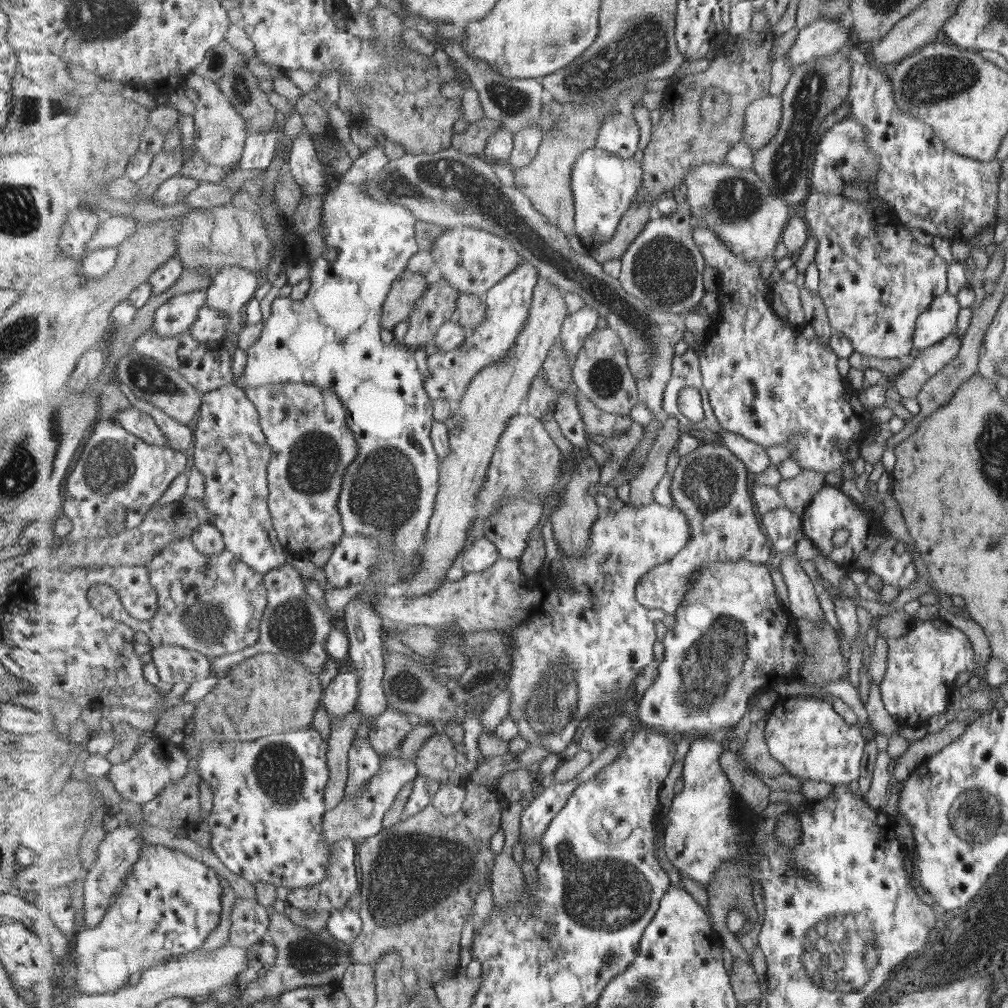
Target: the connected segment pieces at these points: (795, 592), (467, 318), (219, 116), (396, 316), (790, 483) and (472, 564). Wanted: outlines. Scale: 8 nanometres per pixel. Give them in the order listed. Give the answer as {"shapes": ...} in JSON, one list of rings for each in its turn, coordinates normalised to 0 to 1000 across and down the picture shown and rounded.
{"shapes":[[[[789,543],[781,547],[782,552],[776,552],[771,557],[775,567],[778,569],[784,595],[784,605],[791,613],[800,613],[806,617],[817,615],[816,603],[811,595],[810,585],[812,584],[803,569],[795,563],[795,560],[788,553]]],[[[457,290],[453,303],[455,303],[453,309],[454,321],[460,324],[462,329],[459,338],[461,340],[463,334],[469,333],[474,323],[483,316],[483,300],[479,293]]],[[[190,72],[185,76],[183,87],[184,89],[189,87],[197,93],[196,102],[193,103],[194,110],[191,113],[194,123],[192,137],[194,149],[205,162],[224,168],[236,166],[247,136],[241,114],[235,111],[218,86],[215,87],[215,80],[213,83],[213,79],[209,79],[207,75],[196,75]]],[[[405,266],[391,280],[390,286],[381,301],[379,325],[389,329],[396,319],[404,318],[414,301],[420,297],[420,292],[427,286],[422,278],[422,272],[407,269]]],[[[797,466],[789,474],[776,475],[772,487],[778,494],[778,502],[797,512],[809,491],[819,481],[818,469],[812,466]]],[[[483,533],[472,535],[461,545],[455,558],[462,568],[479,567],[497,554],[494,542]]]]}

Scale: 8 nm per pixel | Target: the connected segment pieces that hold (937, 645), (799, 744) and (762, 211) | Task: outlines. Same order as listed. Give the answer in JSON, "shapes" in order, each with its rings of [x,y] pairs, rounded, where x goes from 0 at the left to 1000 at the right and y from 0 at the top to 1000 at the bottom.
{"shapes":[[[[934,614],[924,617],[906,615],[894,632],[880,636],[878,670],[873,681],[878,705],[894,721],[904,721],[912,716],[919,719],[922,710],[938,706],[941,681],[947,671],[953,667],[965,670],[965,666],[965,647],[950,623],[938,621]]],[[[803,692],[795,696],[782,694],[775,704],[777,704],[777,712],[767,712],[767,708],[763,708],[765,712],[761,716],[760,735],[764,747],[780,760],[780,764],[785,769],[790,772],[823,777],[828,780],[841,779],[854,771],[854,752],[856,752],[858,738],[861,735],[857,731],[855,723],[840,717],[840,714],[828,705],[824,696],[812,695],[811,692]]],[[[697,162],[691,169],[688,169],[680,177],[677,189],[681,196],[681,201],[686,207],[687,213],[696,216],[703,227],[709,229],[709,233],[728,250],[743,260],[761,260],[763,256],[769,254],[769,246],[779,231],[779,226],[784,220],[787,211],[773,195],[765,192],[763,181],[757,180],[749,169],[731,168],[720,162]]]]}

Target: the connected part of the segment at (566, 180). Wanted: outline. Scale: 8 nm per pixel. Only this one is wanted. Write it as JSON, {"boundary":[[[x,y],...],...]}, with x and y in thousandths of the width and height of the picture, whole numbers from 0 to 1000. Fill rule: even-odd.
{"boundary":[[[650,79],[650,81],[637,81],[629,83],[625,89],[611,97],[603,97],[597,103],[571,103],[564,101],[561,103],[560,113],[555,116],[550,128],[541,132],[540,138],[536,143],[536,148],[529,158],[529,162],[514,169],[513,185],[519,187],[519,191],[531,200],[531,206],[539,214],[542,214],[545,221],[555,225],[561,233],[572,233],[570,228],[570,196],[568,189],[568,169],[570,162],[580,149],[591,145],[594,135],[594,128],[599,123],[604,114],[614,112],[612,109],[612,99],[623,97],[629,103],[638,95],[640,89],[660,89],[664,85],[662,79]],[[531,190],[531,192],[529,192]]]}

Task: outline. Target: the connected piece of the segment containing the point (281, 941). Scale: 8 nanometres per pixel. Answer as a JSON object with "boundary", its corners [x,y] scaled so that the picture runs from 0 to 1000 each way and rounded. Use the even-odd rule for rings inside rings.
{"boundary":[[[271,905],[268,908],[265,930],[276,940],[274,956],[269,962],[245,977],[238,990],[247,999],[249,996],[257,994],[257,992],[278,988],[299,979],[313,979],[320,976],[335,975],[340,970],[340,966],[351,955],[348,951],[347,937],[342,934],[332,935],[330,927],[325,922],[320,923],[318,927],[314,927],[309,921],[298,919],[297,915],[290,915],[282,906]]]}

